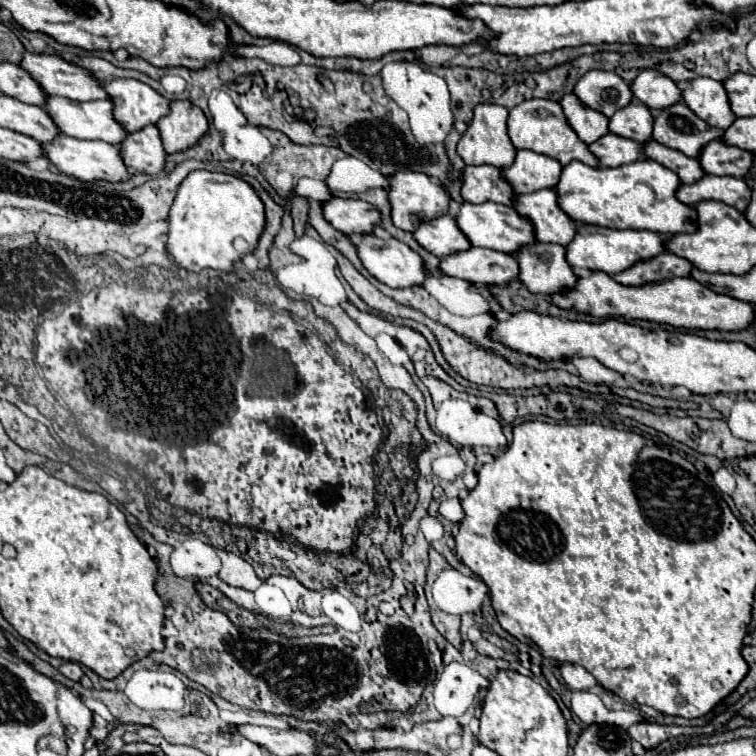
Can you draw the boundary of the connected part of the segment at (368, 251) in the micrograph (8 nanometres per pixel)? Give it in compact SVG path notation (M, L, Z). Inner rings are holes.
M375 226L369 234L361 234L359 242L355 244L357 254L367 268L371 276L375 276L379 282L391 286L391 288L407 288L407 286L419 286L425 280L425 268L423 260L417 252L413 252L407 244L399 242L397 238L389 236L385 230Z

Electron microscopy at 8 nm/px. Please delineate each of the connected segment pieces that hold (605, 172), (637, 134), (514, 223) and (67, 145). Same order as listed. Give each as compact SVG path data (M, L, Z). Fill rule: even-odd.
M573 160L563 166L553 190L557 192L557 204L561 204L561 210L573 222L619 230L651 230L661 236L671 236L697 230L695 210L675 198L679 184L681 182L675 172L661 168L661 164L653 164L653 160L635 160L617 168L591 168Z
M631 102L609 118L609 132L635 142L645 142L653 132L653 114L645 104Z
M463 202L459 214L455 216L459 230L467 236L471 246L481 246L481 248L491 248L497 252L517 252L521 246L535 242L535 230L533 224L519 216L511 206L505 204L495 204L495 202L483 202L483 204L471 204Z
M57 134L49 144L41 144L41 148L45 148L43 158L47 158L55 168L59 168L67 176L75 176L85 182L93 182L93 180L119 182L131 178L129 168L123 164L119 150L113 144L105 144L99 140L79 140L65 134Z

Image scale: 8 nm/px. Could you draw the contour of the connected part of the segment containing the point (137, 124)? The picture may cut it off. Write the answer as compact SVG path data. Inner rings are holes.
M115 78L101 82L101 86L113 104L113 116L117 116L117 122L127 132L137 132L147 124L155 124L169 112L169 100L143 82Z

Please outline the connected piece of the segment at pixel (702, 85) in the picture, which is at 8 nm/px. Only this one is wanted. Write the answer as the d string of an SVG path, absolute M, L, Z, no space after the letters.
M695 78L681 92L681 100L707 124L727 128L735 114L731 112L727 92L721 82L711 78Z

